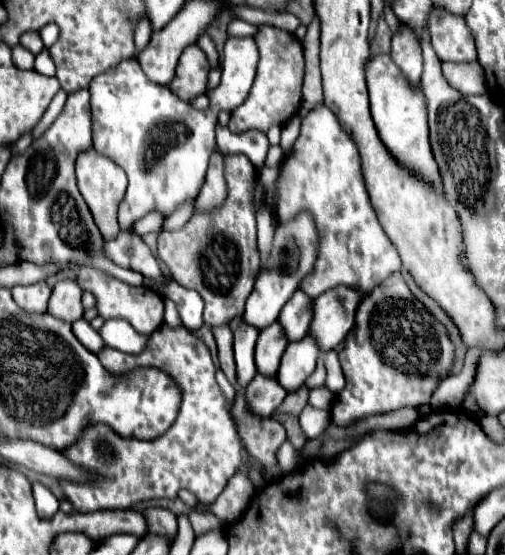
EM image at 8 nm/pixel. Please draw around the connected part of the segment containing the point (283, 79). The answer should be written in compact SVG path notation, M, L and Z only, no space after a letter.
M261 25L259 33L255 35L255 43L261 55L257 75L245 103L231 111L231 133L245 133L249 129L269 131L271 125L283 127L281 125L285 125L301 108L305 59L299 39L287 31Z

